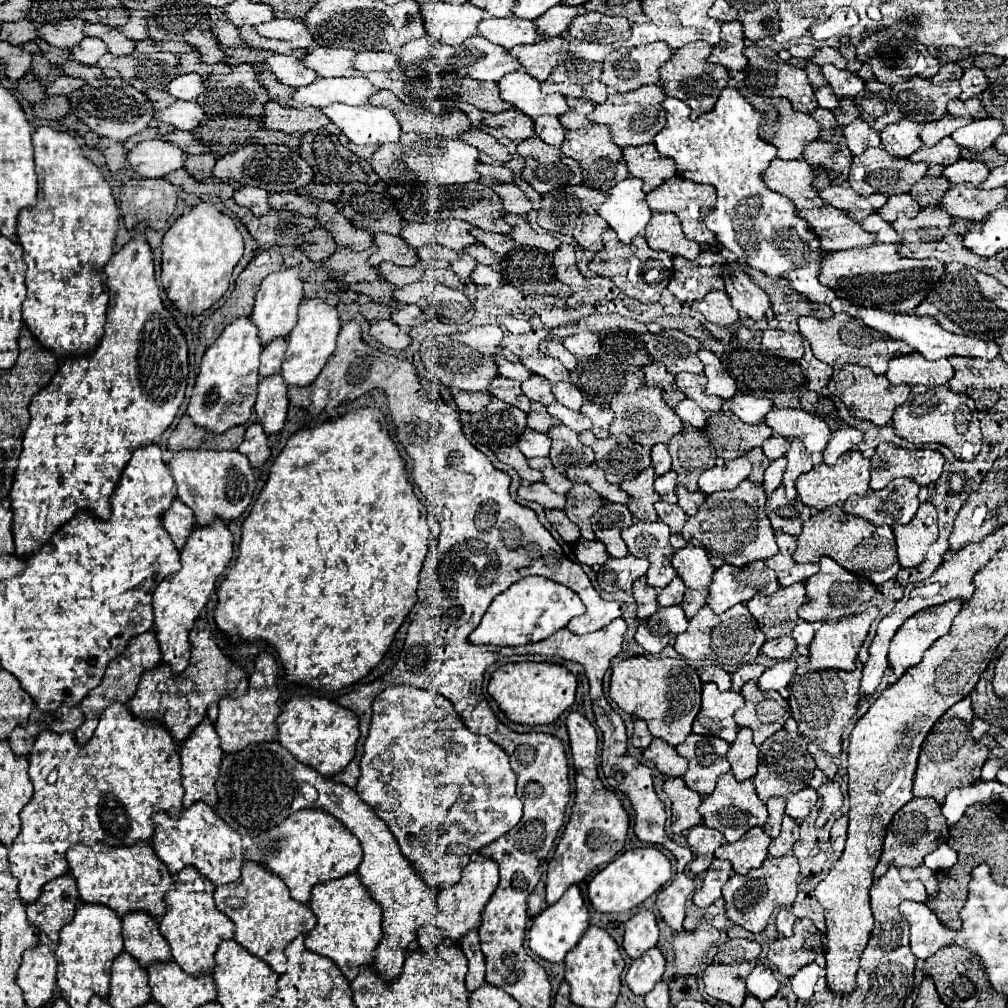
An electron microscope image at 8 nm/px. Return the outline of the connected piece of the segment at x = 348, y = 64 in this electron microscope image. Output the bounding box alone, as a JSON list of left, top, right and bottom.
[304,49,354,77]

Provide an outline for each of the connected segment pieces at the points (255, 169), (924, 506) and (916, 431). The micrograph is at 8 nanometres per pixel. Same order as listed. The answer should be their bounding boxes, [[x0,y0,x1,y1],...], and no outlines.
[[212,145,314,193],[894,501,938,567],[892,385,982,461]]

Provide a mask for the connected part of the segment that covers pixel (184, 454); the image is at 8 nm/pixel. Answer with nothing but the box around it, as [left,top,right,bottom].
[168,449,254,525]

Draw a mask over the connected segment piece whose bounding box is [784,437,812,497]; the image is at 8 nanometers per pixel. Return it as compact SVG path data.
M798 437L792 439L792 445L786 453L786 459L788 459L788 467L786 467L786 473L784 473L784 489L786 489L788 497L796 497L794 483L796 483L800 473L812 469L812 459L810 459L810 453L806 451L804 443Z

